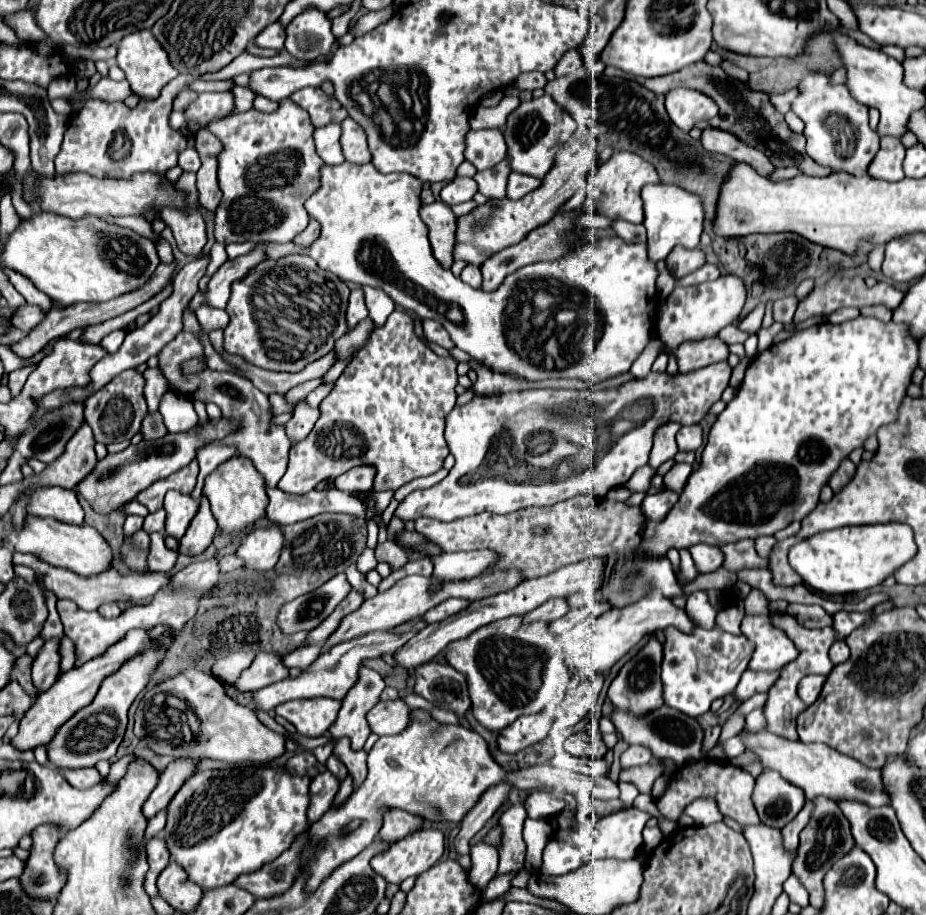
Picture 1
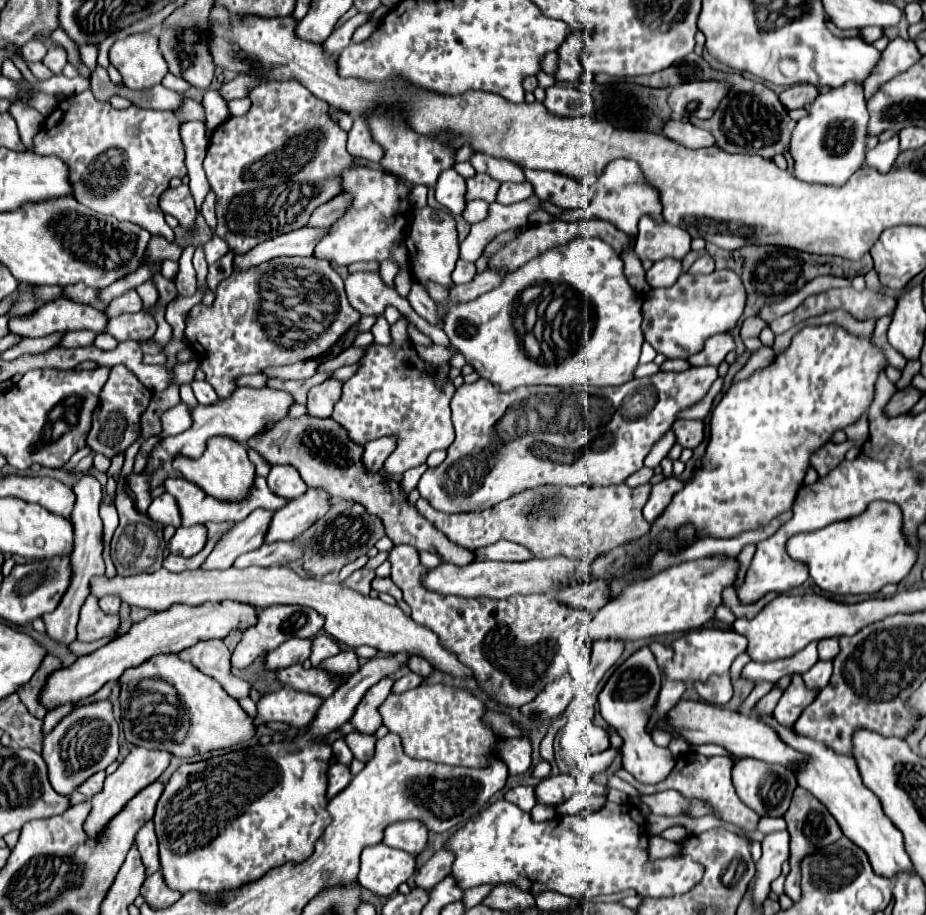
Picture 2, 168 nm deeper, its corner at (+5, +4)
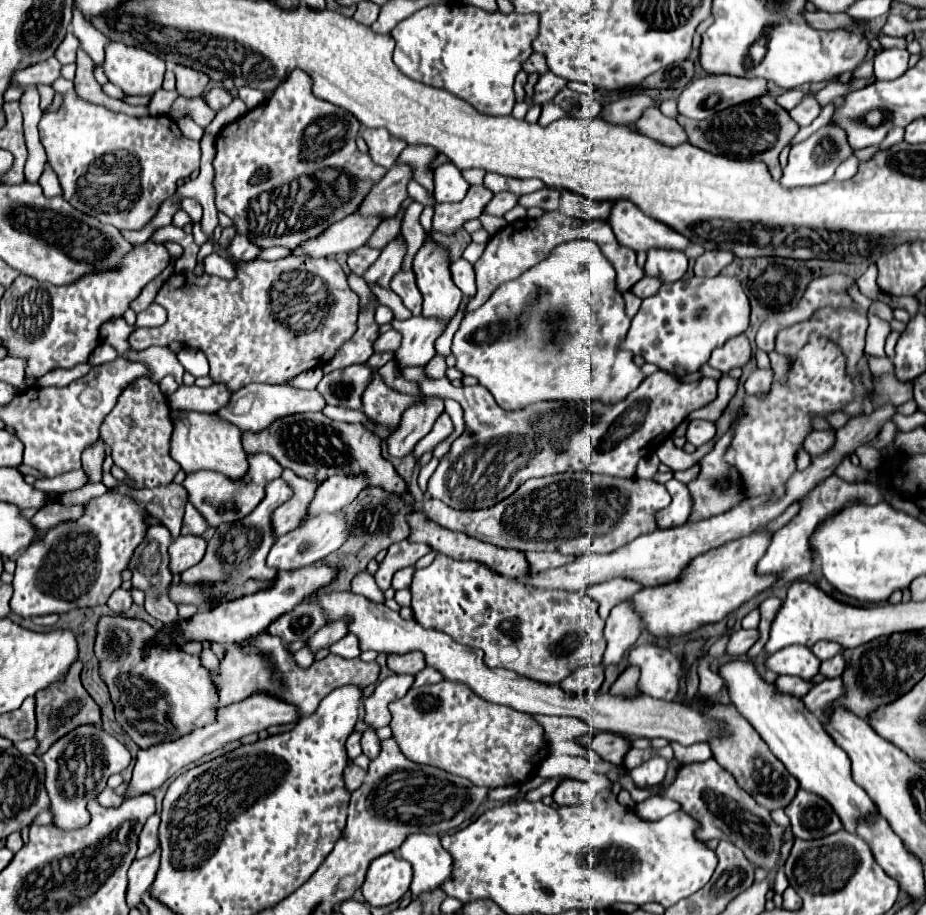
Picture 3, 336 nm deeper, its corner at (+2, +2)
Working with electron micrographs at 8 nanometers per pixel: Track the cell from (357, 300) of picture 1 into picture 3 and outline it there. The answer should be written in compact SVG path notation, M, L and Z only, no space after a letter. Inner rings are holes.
M403 236L391 240L381 250L381 256L377 258L377 262L363 274L363 278L367 282L377 282L379 286L389 288L389 280L401 270L405 254L407 254L407 240Z

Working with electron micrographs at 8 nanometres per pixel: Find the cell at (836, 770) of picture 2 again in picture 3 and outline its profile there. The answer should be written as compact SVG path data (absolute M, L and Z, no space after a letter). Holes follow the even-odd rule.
M731 660L719 666L717 674L723 678L729 698L739 710L739 714L747 718L747 722L759 732L759 736L767 742L771 752L799 780L801 788L825 796L825 800L829 800L829 804L841 818L845 830L855 834L859 818L869 818L875 810L875 804L871 802L867 792L863 792L863 788L859 788L853 782L851 760L833 742L833 738L827 736L819 718L805 708L801 698L781 694L775 688L775 684L765 682L749 660Z

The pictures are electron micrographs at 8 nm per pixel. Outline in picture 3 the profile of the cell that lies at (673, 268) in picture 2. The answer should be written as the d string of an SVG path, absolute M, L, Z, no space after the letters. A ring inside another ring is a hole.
M643 276L643 278L631 288L631 292L633 292L635 296L639 296L639 298L649 298L649 296L653 296L653 294L657 292L659 286L661 286L659 280L653 280L653 278L649 278L649 276Z

